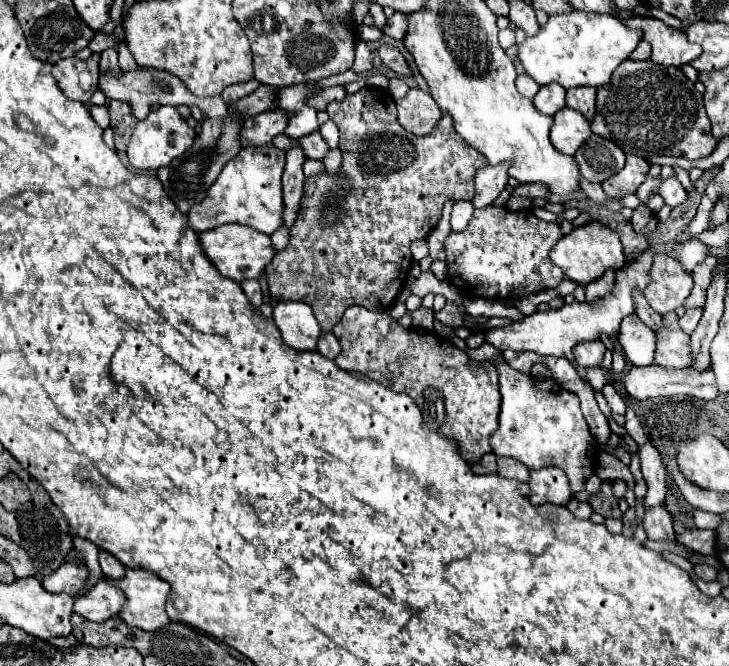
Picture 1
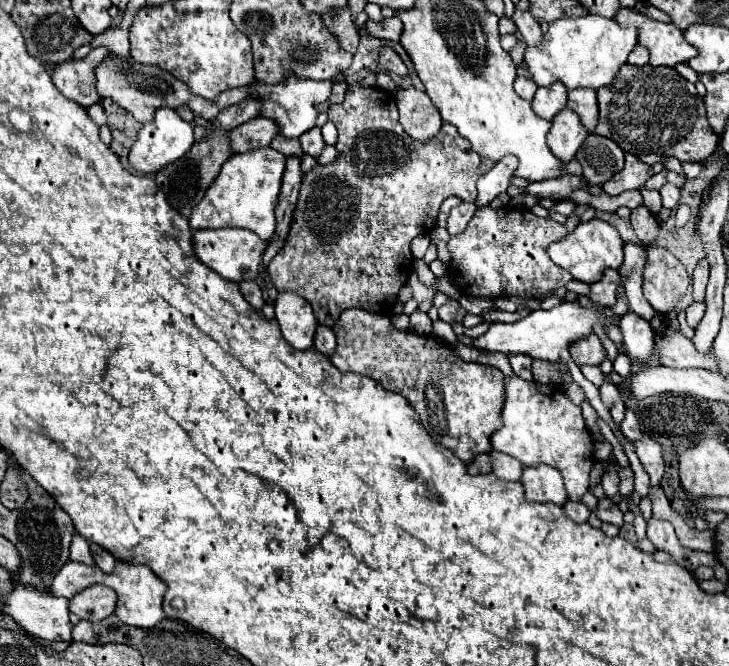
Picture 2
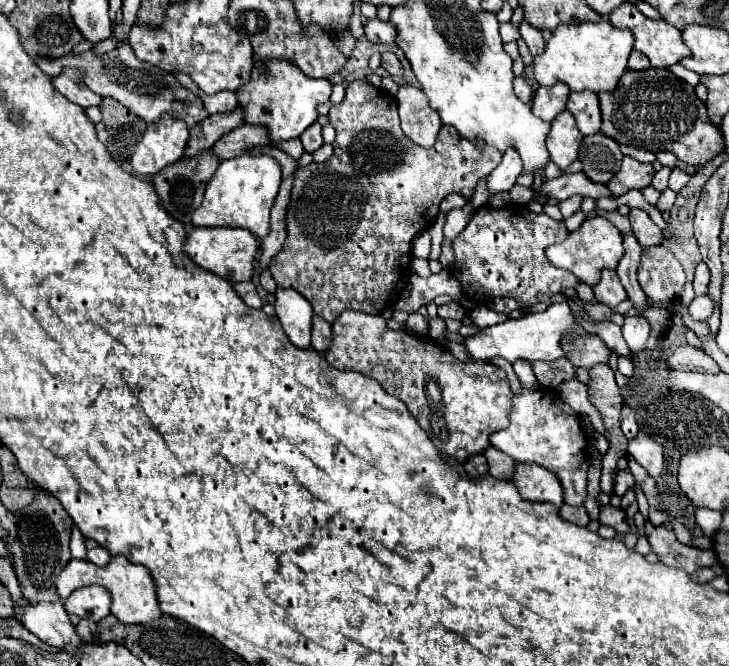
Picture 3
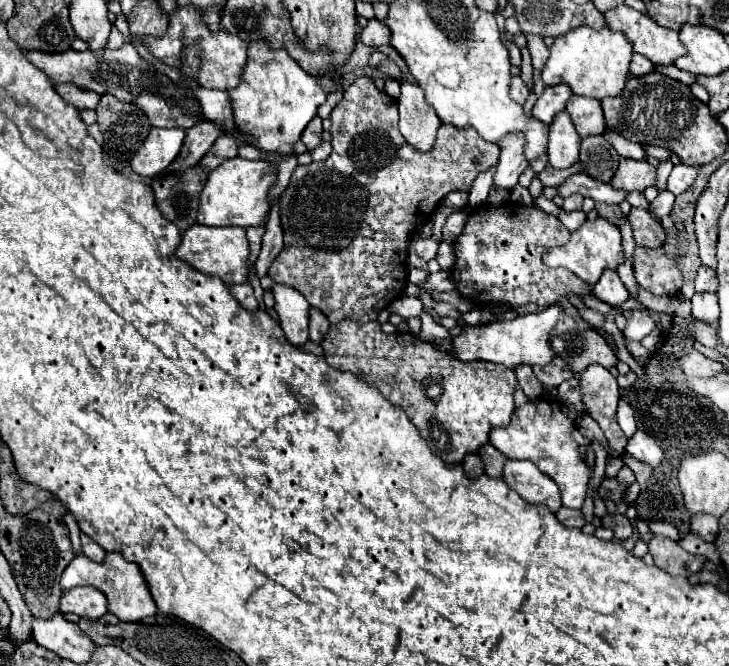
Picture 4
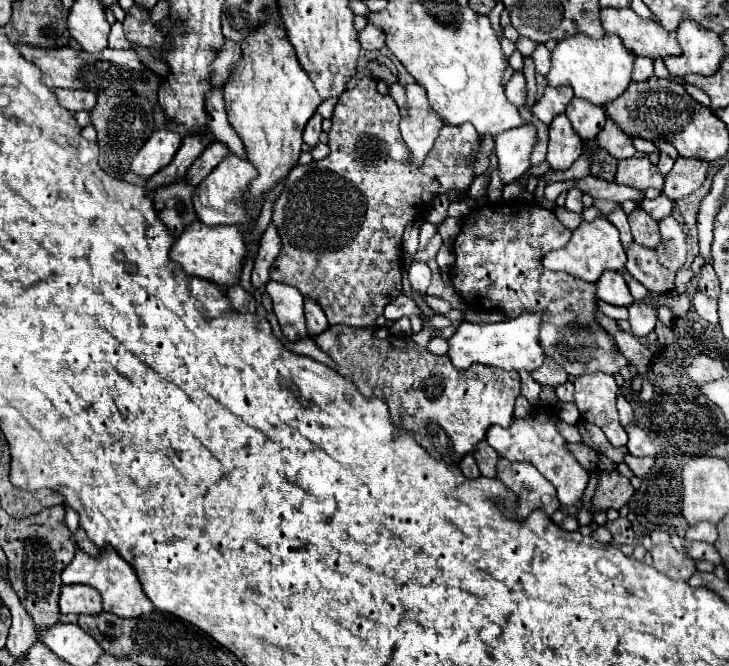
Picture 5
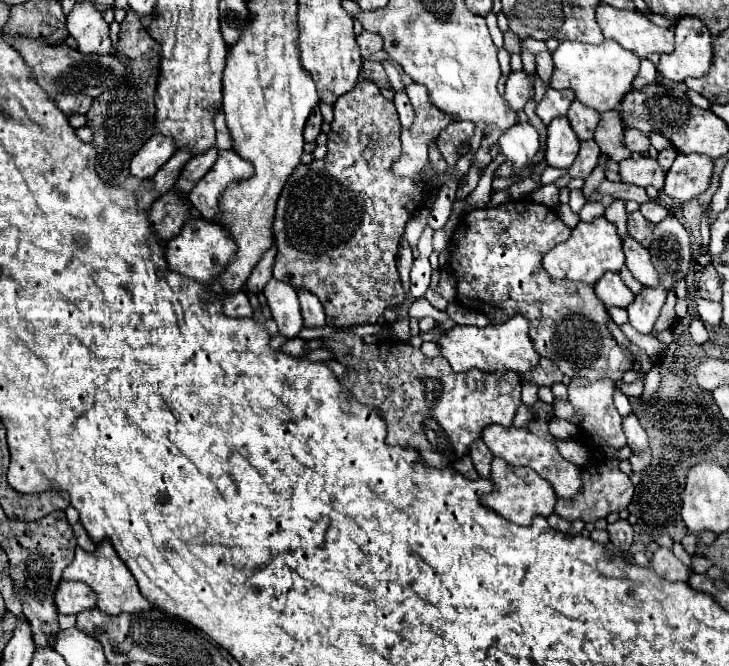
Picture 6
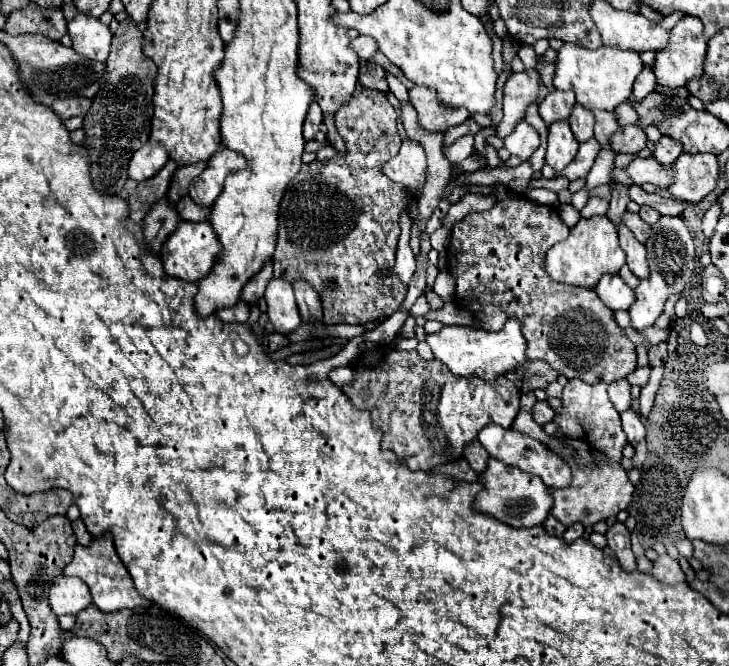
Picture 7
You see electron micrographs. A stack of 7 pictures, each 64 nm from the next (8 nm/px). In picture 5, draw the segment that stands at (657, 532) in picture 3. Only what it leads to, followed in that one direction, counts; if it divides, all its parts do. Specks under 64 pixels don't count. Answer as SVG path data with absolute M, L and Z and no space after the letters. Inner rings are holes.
M656 544L652 548L652 558L654 568L672 580L688 580L696 572L694 560L676 552L672 544Z

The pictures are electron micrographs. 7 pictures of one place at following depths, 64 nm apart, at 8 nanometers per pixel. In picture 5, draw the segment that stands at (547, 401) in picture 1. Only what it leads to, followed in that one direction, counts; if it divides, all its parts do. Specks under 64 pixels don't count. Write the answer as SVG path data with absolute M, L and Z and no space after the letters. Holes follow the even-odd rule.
M536 410L524 420L514 420L508 428L490 426L486 432L486 442L500 454L500 458L506 458L510 462L530 462L534 468L538 468L540 474L544 474L546 480L556 486L558 500L564 506L574 506L582 498L590 474L566 450L566 440L556 430L556 424L556 416L550 416L550 412L546 410Z

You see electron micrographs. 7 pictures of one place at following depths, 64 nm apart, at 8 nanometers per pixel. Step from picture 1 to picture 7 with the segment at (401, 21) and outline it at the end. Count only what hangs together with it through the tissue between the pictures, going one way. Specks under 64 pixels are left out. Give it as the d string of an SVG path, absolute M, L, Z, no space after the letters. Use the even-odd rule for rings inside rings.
M358 36L350 44L352 44L352 50L358 54L358 58L362 60L370 60L378 52L376 40L372 40L370 36Z

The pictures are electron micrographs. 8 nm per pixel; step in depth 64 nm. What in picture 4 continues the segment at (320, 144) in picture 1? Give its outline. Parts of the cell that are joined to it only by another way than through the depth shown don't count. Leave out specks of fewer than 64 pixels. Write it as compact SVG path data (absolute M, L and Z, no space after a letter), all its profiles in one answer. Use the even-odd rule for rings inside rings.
M316 116L308 126L306 130L302 132L302 142L306 144L308 150L314 150L320 142L322 142L322 118Z

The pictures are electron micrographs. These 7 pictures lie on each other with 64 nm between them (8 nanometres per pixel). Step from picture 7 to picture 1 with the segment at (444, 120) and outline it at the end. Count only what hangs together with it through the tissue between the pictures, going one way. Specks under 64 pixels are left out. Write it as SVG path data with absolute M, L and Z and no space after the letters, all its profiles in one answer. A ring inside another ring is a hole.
M410 88L408 94L396 102L398 106L398 122L416 136L426 136L442 118L438 104L432 100L428 92L420 88Z

